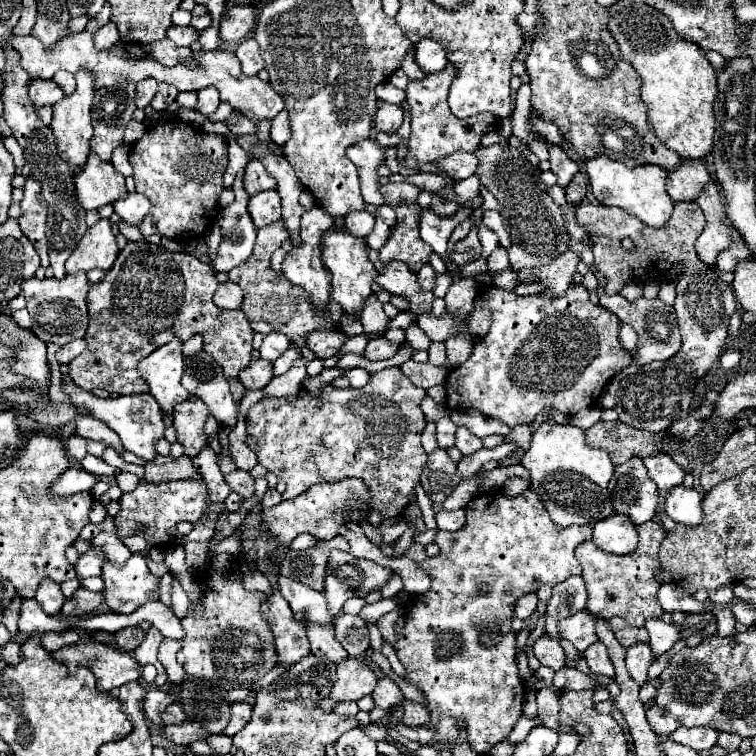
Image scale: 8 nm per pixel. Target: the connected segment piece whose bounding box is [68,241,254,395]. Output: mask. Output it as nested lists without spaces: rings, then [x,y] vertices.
[[[128,243],[114,267],[106,271],[104,279],[94,283],[88,291],[88,315],[90,325],[86,331],[86,351],[72,359],[68,365],[68,377],[78,383],[80,387],[86,387],[88,391],[100,387],[108,393],[118,395],[140,395],[148,393],[146,383],[140,379],[136,365],[140,359],[148,357],[154,349],[168,343],[172,337],[178,337],[180,341],[190,339],[194,333],[200,333],[204,337],[204,349],[218,361],[218,365],[224,371],[224,377],[238,377],[240,367],[246,367],[250,363],[252,353],[252,327],[244,313],[240,309],[236,311],[224,311],[214,305],[212,295],[218,287],[214,267],[210,263],[202,263],[200,259],[186,255],[186,253],[172,253],[160,245],[152,243]]]

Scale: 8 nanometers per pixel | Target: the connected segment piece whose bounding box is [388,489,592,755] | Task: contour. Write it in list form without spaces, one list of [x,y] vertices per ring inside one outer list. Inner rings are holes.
[[[526,489],[524,493],[520,493],[520,495],[516,495],[516,497],[508,497],[504,491],[480,493],[480,495],[476,495],[476,497],[478,497],[478,499],[472,499],[472,501],[466,505],[466,525],[464,525],[462,529],[452,531],[452,533],[450,533],[450,531],[438,531],[438,533],[436,533],[436,539],[434,539],[434,541],[436,541],[436,545],[440,547],[440,555],[436,555],[436,557],[426,557],[426,559],[420,563],[420,569],[426,571],[426,575],[432,579],[432,585],[430,585],[430,589],[428,589],[426,593],[416,595],[416,599],[414,599],[414,601],[410,603],[410,607],[406,609],[406,613],[404,613],[404,629],[400,631],[398,641],[396,641],[396,645],[398,645],[396,655],[398,655],[400,663],[402,663],[404,669],[406,669],[404,681],[408,681],[410,685],[414,685],[416,689],[420,689],[420,691],[424,693],[424,697],[426,697],[426,701],[428,701],[426,709],[428,709],[428,713],[430,713],[430,723],[424,723],[424,725],[420,725],[420,727],[406,727],[404,723],[400,723],[400,721],[396,723],[396,721],[392,719],[392,721],[388,721],[388,727],[390,727],[390,729],[396,729],[406,741],[420,743],[420,745],[432,745],[432,747],[450,751],[450,749],[456,745],[456,741],[458,741],[458,727],[456,727],[454,721],[456,721],[458,717],[462,717],[462,719],[466,721],[466,725],[468,725],[466,731],[468,731],[468,743],[470,743],[470,747],[472,747],[476,753],[484,755],[484,753],[488,753],[496,743],[504,741],[504,739],[510,735],[510,731],[514,729],[514,723],[516,723],[518,717],[522,715],[524,685],[522,685],[522,679],[520,679],[520,675],[518,675],[516,647],[514,647],[516,637],[514,637],[514,631],[512,631],[512,627],[510,627],[510,621],[512,621],[512,617],[514,617],[514,607],[516,607],[516,603],[518,603],[520,597],[524,597],[524,595],[528,595],[528,593],[536,593],[542,585],[556,585],[556,583],[562,583],[564,579],[568,579],[568,577],[572,577],[572,575],[580,575],[582,569],[578,567],[578,561],[574,559],[574,547],[576,547],[580,541],[590,539],[590,537],[592,537],[592,529],[590,529],[588,525],[582,525],[582,527],[580,527],[580,525],[560,527],[560,525],[552,523],[548,511],[544,509],[542,501],[538,499],[538,495],[536,495],[532,489]],[[480,585],[488,585],[488,593],[480,593]]]

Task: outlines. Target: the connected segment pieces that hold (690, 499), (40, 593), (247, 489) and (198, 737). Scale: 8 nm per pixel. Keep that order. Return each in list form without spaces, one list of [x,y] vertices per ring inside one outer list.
[[[678,485],[668,491],[664,509],[666,509],[666,515],[676,523],[698,525],[702,521],[700,501],[702,501],[702,495],[694,487]]]
[[[44,581],[44,583],[38,587],[34,599],[40,603],[40,607],[42,607],[48,615],[58,615],[60,609],[62,609],[62,605],[64,605],[64,601],[66,601],[64,595],[62,595],[62,591],[60,591],[60,585],[50,583],[50,581]]]
[[[236,469],[226,475],[226,481],[232,491],[236,491],[242,499],[248,499],[254,495],[254,477],[248,471]]]
[[[182,723],[182,725],[164,725],[162,733],[174,745],[190,745],[192,741],[206,741],[210,733],[206,733],[198,723]]]

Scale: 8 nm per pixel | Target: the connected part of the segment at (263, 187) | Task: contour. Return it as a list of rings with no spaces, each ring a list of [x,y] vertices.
[[[250,161],[246,165],[246,175],[244,175],[244,189],[246,193],[252,197],[260,191],[268,191],[268,189],[274,189],[276,183],[274,183],[274,177],[270,177],[264,169],[264,165],[260,161]]]

